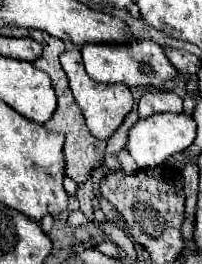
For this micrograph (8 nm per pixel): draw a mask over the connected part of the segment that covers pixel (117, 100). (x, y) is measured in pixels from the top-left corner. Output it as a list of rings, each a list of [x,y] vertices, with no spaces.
[[[70,48],[66,50],[62,56],[60,56],[60,64],[68,76],[68,82],[70,82],[70,90],[74,94],[74,100],[76,104],[82,108],[82,114],[86,118],[86,126],[88,130],[92,132],[92,136],[100,138],[100,140],[108,140],[116,130],[118,126],[124,122],[124,118],[130,114],[132,106],[134,106],[134,98],[130,94],[130,88],[124,86],[124,84],[100,84],[100,82],[94,82],[86,70],[84,70],[84,64],[82,64],[82,56],[80,56],[80,50],[78,48]]]

